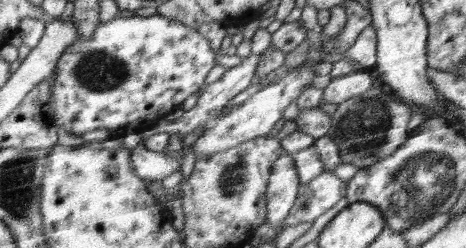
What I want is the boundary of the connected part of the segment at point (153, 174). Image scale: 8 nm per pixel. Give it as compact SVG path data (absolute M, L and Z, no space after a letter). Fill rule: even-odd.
M143 142L130 150L130 160L135 173L142 179L142 182L161 181L180 169L182 158L177 160L170 158L162 151L151 151L144 146Z

